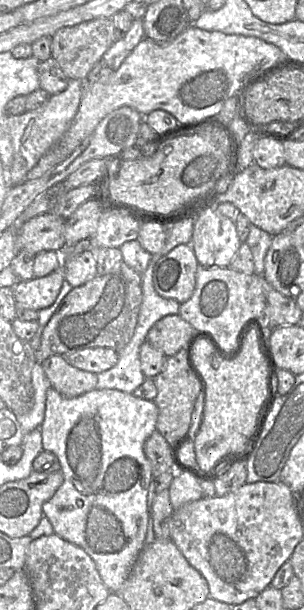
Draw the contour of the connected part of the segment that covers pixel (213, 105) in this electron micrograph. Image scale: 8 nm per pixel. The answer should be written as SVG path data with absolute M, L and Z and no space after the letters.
M193 24L168 44L159 44L145 37L125 58L119 68L110 74L107 83L83 81L81 102L73 121L61 139L27 173L26 181L40 178L65 160L94 131L106 115L122 106L135 109L143 117L154 110L164 110L173 115L179 123L209 118L220 112L227 99L241 93L241 87L251 76L284 56L286 55L277 46L260 38L207 31L197 28Z

